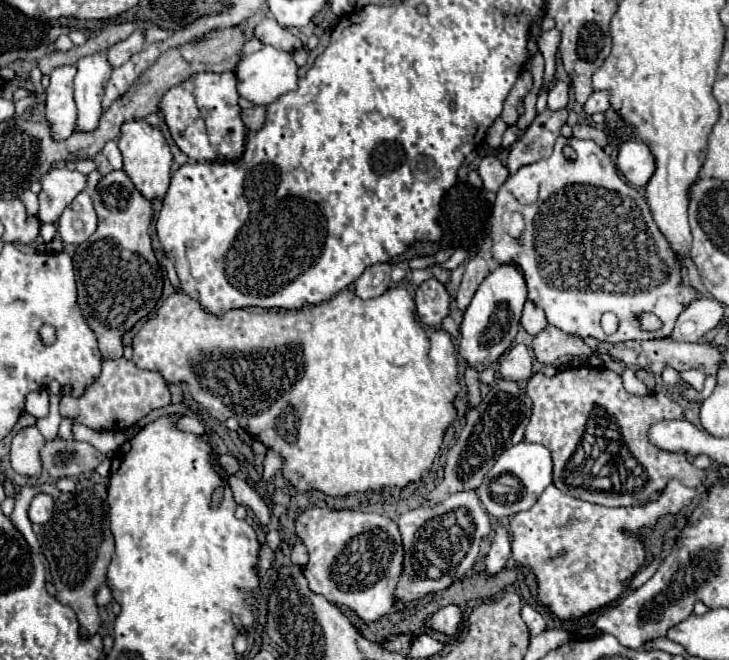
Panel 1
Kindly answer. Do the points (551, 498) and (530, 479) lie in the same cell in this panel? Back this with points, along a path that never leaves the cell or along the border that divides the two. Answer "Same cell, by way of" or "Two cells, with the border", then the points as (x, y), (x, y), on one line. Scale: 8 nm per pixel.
Two cells, with the border (507, 520), (520, 511), (531, 509), (532, 505), (540, 498), (540, 495), (553, 484)

